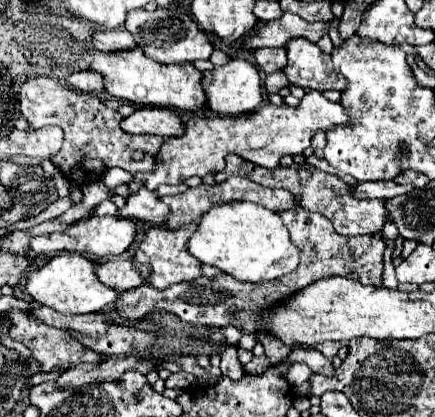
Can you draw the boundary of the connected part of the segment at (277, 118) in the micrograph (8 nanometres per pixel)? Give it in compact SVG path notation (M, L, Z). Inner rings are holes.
M313 90L309 94L305 94L305 98L301 100L301 104L297 108L291 108L287 104L275 106L275 104L265 104L259 106L257 110L249 112L249 114L241 114L241 116L217 116L217 118L191 118L185 124L185 134L179 138L165 138L163 146L159 148L159 154L155 156L155 170L149 174L133 174L133 182L129 182L129 192L137 192L139 188L149 188L149 190L157 190L157 186L161 184L179 184L191 176L205 176L207 172L219 172L223 170L223 160L227 154L237 154L257 166L263 168L275 168L281 160L281 156L285 154L301 154L307 146L309 140L319 132L319 130L329 130L333 124L341 124L343 120L343 108L335 102L329 102L327 98L323 98L321 92Z

